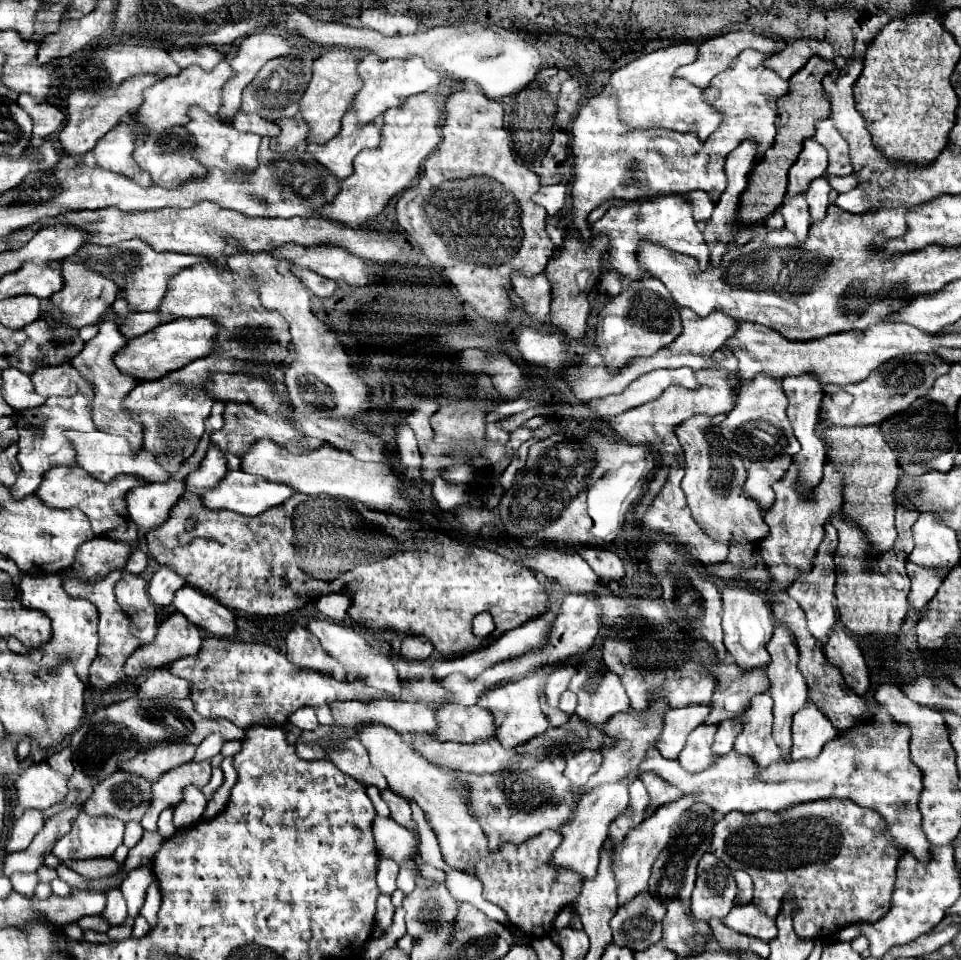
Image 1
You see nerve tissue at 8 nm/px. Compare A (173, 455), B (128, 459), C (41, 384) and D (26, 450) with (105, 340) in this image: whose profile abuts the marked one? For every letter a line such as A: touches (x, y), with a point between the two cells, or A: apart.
A: touches (134, 413)
B: touches (123, 436)
C: touches (83, 376)
D: touches (92, 413)

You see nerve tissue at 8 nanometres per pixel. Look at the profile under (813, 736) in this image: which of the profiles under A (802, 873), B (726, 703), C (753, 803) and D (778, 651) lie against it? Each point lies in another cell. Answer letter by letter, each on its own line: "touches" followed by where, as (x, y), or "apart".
A: apart
B: apart
C: touches (818, 754)
D: touches (790, 730)

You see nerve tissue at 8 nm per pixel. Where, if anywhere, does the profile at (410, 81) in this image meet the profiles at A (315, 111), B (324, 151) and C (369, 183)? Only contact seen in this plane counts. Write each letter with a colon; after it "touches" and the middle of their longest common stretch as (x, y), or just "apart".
A: touches (361, 78)
B: touches (357, 117)
C: touches (403, 101)

